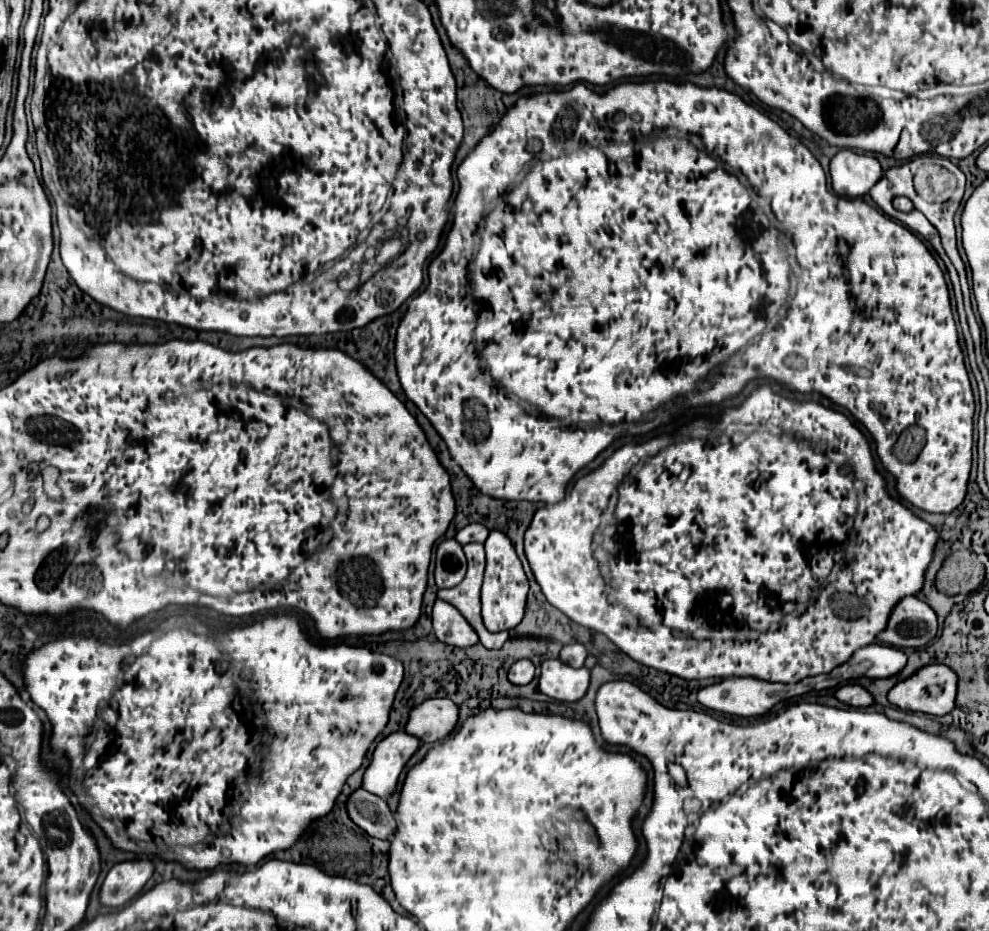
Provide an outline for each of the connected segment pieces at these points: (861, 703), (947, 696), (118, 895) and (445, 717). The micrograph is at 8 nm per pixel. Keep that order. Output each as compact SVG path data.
M844 684L840 688L836 688L834 696L848 704L848 706L854 706L854 708L866 708L872 704L872 698L870 698L870 692L866 688L862 688L860 684Z
M928 664L910 678L900 680L890 692L888 702L910 712L944 716L954 708L956 674L944 664Z
M146 858L112 866L100 890L100 902L106 906L122 906L130 902L144 888L152 874L154 864Z
M428 698L410 710L406 732L424 742L442 740L458 720L458 706L450 698Z

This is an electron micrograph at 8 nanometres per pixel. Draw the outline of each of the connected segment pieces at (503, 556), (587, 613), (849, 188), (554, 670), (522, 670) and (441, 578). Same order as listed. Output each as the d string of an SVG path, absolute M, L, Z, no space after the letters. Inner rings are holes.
M492 530L486 540L486 574L484 574L484 584L482 584L484 626L490 632L510 630L518 626L524 618L526 594L528 594L528 578L524 574L522 562L518 560L510 538L498 530Z
M764 384L764 385L762 385L762 386L761 386L761 387L759 387L759 388L758 388L758 389L756 389L756 390L754 390L754 391L753 391L753 392L752 392L752 393L751 393L751 394L750 394L750 395L749 395L749 396L748 396L748 397L747 397L747 398L746 398L746 400L745 400L745 401L744 401L744 402L743 402L743 403L742 403L742 404L741 404L741 405L740 405L740 406L738 406L738 407L735 407L735 408L726 408L726 409L725 409L725 410L724 410L724 412L723 412L723 414L722 414L722 416L721 416L721 419L720 419L720 421L719 421L719 422L718 422L718 424L717 424L717 425L719 425L719 427L720 427L720 426L721 426L721 430L720 430L720 431L718 431L718 432L719 432L719 434L720 434L720 436L718 436L718 438L716 438L716 440L710 440L710 442L702 442L702 440L686 440L686 442L682 442L682 444L674 444L674 446L669 446L669 445L671 445L671 444L672 444L672 442L673 442L673 439L671 439L671 437L670 437L670 436L669 436L669 435L666 435L666 434L662 434L662 435L660 435L660 436L658 436L658 437L656 437L656 438L653 438L653 439L652 439L652 440L649 440L649 441L647 441L647 442L645 442L645 443L641 443L641 444L636 444L636 443L630 443L630 444L627 444L627 445L624 445L624 446L622 446L622 447L621 447L621 448L620 448L620 449L619 449L619 450L618 450L618 452L616 452L616 454L614 454L614 456L610 456L610 458L608 458L608 460L606 460L606 462L604 462L604 464L602 464L602 466L600 466L600 468L598 468L598 470L594 470L594 472L590 472L590 474L588 474L588 476L584 476L584 478L580 478L580 480L578 480L578 482L576 482L576 484L574 484L574 488L572 488L572 490L570 490L570 492L568 492L568 494L566 494L566 498L564 498L564 502L558 502L558 504L548 504L548 506L542 506L542 508L538 508L538 510L536 510L536 514L534 514L534 518L532 518L532 524L530 524L530 528L528 528L528 530L526 530L526 536L524 536L524 550L526 550L526 556L528 556L528 562L530 562L530 566L532 566L532 572L534 572L534 578L536 578L536 582L538 582L538 584L540 584L540 588L542 588L542 592L544 592L544 596L546 596L546 600L548 600L548 602L550 602L550 604L552 604L552 606L556 606L556 608L558 608L558 610L560 610L560 612L564 612L564 614L566 614L566 616L568 616L568 618L570 618L570 620L574 620L574 622L576 622L576 624L582 624L582 626L588 626L588 628L592 628L592 630L596 630L596 632L602 632L602 634L606 634L606 636L608 636L608 638L610 638L610 640L612 640L612 642L614 642L614 644L616 644L616 646L618 646L618 648L620 648L620 650L622 650L622 652L626 652L626 654L628 654L628 656L630 656L630 658L634 658L634 660L636 660L636 662L640 662L640 664L644 664L644 666L650 666L650 668L656 668L656 670L662 670L662 672L668 672L668 674L674 674L674 676L680 676L680 678L684 678L684 680L700 680L700 678L730 678L730 676L756 676L756 678L762 678L762 680L772 680L772 682L798 682L798 680L802 680L802 678L806 678L806 676L816 676L816 674L824 674L824 672L830 672L830 670L832 670L832 668L834 668L834 666L840 666L840 664L842 664L842 662L844 662L844 660L846 660L846 658L850 658L850 652L854 652L854 650L856 650L856 648L860 648L860 646L866 646L866 644L870 644L870 642L874 642L874 638L876 638L876 634L878 634L878 630L884 630L884 626L886 626L886 618L888 618L888 614L890 614L890 610L892 610L892 608L894 608L894 604L896 604L896 602L898 602L898 600L900 600L900 598L904 598L904 596L910 596L910 594L916 594L916 592L918 592L918 590L920 590L920 588L922 588L922 582L924 582L924 572L926 572L926 568L928 568L928 564L930 564L930 562L932 562L932 550L934 550L934 544L936 544L936 538L938 538L938 534L936 534L936 530L934 530L934 528L932 528L932 526L930 526L930 524L928 524L928 522L924 522L924 520L920 520L920 518L916 518L916 516L914 516L914 514L912 514L912 512L910 512L910 510L908 510L908 508L906 508L906 506L902 506L902 504L900 504L900 502L898 502L898 500L894 500L894 498L890 498L890 496L888 496L888 492L886 492L886 482L884 482L884 478L882 478L882 476L880 476L880 474L878 474L878 472L876 472L876 468L874 468L874 460L872 460L872 454L870 454L870 446L868 446L868 442L866 442L866 438L864 438L864 436L862 436L862 432L860 432L860 430L858 430L858 428L856 428L856 426L854 426L854 424L852 424L852 422L850 422L850 420L848 420L848 418L846 418L846 416L844 416L844 414L842 414L842 412L836 412L836 410L830 410L830 408L824 408L824 406L822 406L822 404L814 404L814 402L813 402L813 401L798 401L798 400L796 400L796 399L792 399L792 398L786 398L786 397L783 397L783 396L781 396L781 395L780 395L780 394L779 394L779 393L776 393L776 392L774 392L774 391L773 391L773 390L772 390L772 388L771 388L771 387L770 387L770 386L769 386L769 384ZM746 424L752 424L752 425L754 425L754 426L756 426L756 428L757 428L757 430L758 430L758 429L761 429L761 430L768 430L768 431L769 431L769 432L768 432L768 434L766 434L766 432L764 432L764 440L762 440L762 432L758 432L758 436L760 436L760 438L752 438L752 436L744 436L744 438L742 438L742 434L740 434L740 432L742 432L742 433L744 433L744 434L746 434L746 435L749 435L749 434L750 434L750 433L751 433L751 430L724 430L724 429L736 429L736 428L737 428L737 427L740 427L740 426L742 426L742 425L746 425ZM782 444L784 444L784 446L788 446L788 448L786 448L786 452L788 452L788 454L786 454L786 452L780 452L780 446L782 446ZM830 450L834 450L834 452L842 452L842 454L844 454L844 456L846 456L846 462L844 462L844 468L840 468L840 466L836 466L836 464L834 464L834 462L828 462L828 458L826 458L826 454L824 454L824 452L830 452ZM655 454L656 454L656 456L652 456L652 458L650 458L650 460L648 460L648 462L646 462L646 466L644 466L644 468L642 468L642 470L644 470L644 472L646 472L646 474L644 474L644 476L648 476L648 478L646 478L646 480L644 480L644 478L640 478L640 486L638 486L638 484L634 484L634 486L630 486L630 482L624 482L624 478L626 478L626 476L628 476L628 474L630 474L630 470L632 470L632 468L634 468L634 466L636 466L636 462L639 462L639 461L640 461L640 460L641 460L641 459L642 459L642 458L648 458L648 457L649 457L649 456L651 456L651 455L655 455ZM854 480L862 480L862 482L864 482L864 484L866 484L866 494L868 494L868 506L866 506L866 512L864 512L864 518L862 518L862 520L860 520L860 518L856 518L856 490L854 490ZM614 490L616 490L616 492L618 492L618 494L620 494L620 500L618 500L618 508L616 508L616 518L618 518L618 524L620 524L620 530L622 530L622 536L626 536L626 540L624 540L624 542L618 542L618 548L620 548L620 550L624 550L624 548L626 548L626 550L624 550L624 552L626 552L626 556L622 556L622 558L619 558L619 557L607 557L607 549L605 549L605 548L604 548L604 549L603 549L603 548L602 548L602 549L599 549L599 545L601 545L601 544L603 544L603 542L602 542L602 540L600 540L600 536L601 536L601 535L602 535L602 531L598 531L598 524L600 524L600 518L602 518L602 514L604 514L604 510L606 510L606 508L608 508L608 502L610 502L610 496L612 496L612 492L614 492ZM630 496L636 496L636 510L634 510L634 514L632 514L632 516L630 516L630 510L632 510L632 506L630 506ZM850 534L856 534L856 542L858 542L858 548L856 548L856 552L854 552L854 556L852 556L852 558L850 558L850 560L848 560L848 562L846 562L846 566L844 566L844 568L842 568L842 570L832 570L832 566L830 566L830 568L826 568L826 566L824 566L824 564L822 564L822 560L828 560L828 558L826 558L826 556L828 556L828 550L832 550L832 548L836 548L836 546L842 546L842 542L844 542L844 540L846 540L846 538L848 538L848 536L850 536ZM818 570L828 570L828 574L826 574L826 576L830 576L830 578L826 578L826 576L824 576L824 578L818 578ZM886 592L888 592L888 598L890 598L890 602L876 602L876 598L880 598L880 594L886 594ZM622 608L626 608L626 610L630 610L630 612L634 612L634 614L636 614L636 616L638 616L638 620L640 620L640 624L638 624L638 626L636 626L636 628L634 628L634 626L628 626L628 624L622 624L622 618L620 618L620 610L622 610ZM700 626L710 626L710 630L708 630L708 632L710 632L710 636L708 636L708 638L704 638L704 640L700 640L700 638L696 638L696 636L692 636L692 632L694 632L694 630L696 630L696 628L700 628ZM744 628L752 628L752 630L756 630L756 632L752 632L752 634L746 634L746 636L740 636L740 632L742 632L742 630L744 630Z
M844 148L830 160L830 176L834 192L858 198L882 178L882 168L874 156Z
M558 658L544 660L540 666L540 692L562 702L580 700L590 682L586 668L572 668Z
M518 660L518 662L514 662L514 664L510 666L510 670L508 670L508 680L510 680L512 684L524 686L524 684L528 684L528 682L534 678L534 672L536 672L536 668L534 668L534 664L532 664L530 660Z
M456 540L440 542L436 550L436 584L438 588L454 588L466 574L466 556Z

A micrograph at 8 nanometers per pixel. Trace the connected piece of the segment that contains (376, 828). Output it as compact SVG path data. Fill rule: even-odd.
M358 788L348 796L346 812L354 824L358 824L364 832L368 832L374 838L388 840L394 832L396 820L386 800L366 792L364 788Z

